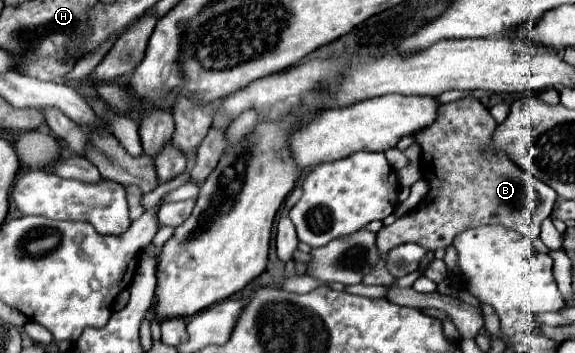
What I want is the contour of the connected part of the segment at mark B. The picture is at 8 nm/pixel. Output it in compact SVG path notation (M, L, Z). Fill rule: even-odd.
M464 97L442 105L438 119L414 135L422 147L422 171L426 171L424 177L428 179L430 191L410 213L378 231L382 263L364 277L364 285L390 287L394 283L394 277L388 275L384 265L384 257L390 249L402 243L420 243L428 251L446 249L458 233L480 225L502 225L514 229L528 237L536 251L548 251L540 241L540 225L552 213L558 195L548 185L524 173L506 155L484 155L484 147L490 145L496 127L496 121L478 99Z

